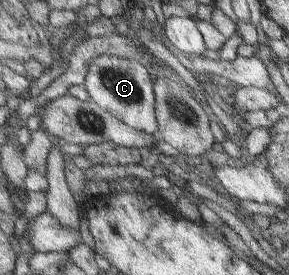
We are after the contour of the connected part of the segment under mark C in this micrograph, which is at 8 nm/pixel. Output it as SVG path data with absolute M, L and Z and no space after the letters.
M107 55L98 57L90 65L85 88L91 100L97 102L117 119L124 121L133 129L159 137L160 127L156 112L155 91L153 91L154 80L145 66L139 60L129 58Z

